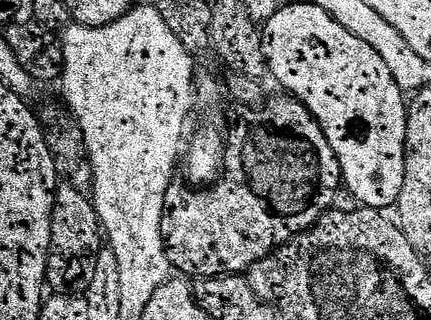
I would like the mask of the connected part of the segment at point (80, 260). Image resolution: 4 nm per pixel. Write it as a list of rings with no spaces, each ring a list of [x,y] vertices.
[[[61,183],[57,186],[57,196],[53,199],[53,218],[51,219],[51,243],[49,244],[49,262],[45,265],[45,280],[47,282],[48,288],[52,290],[54,294],[59,293],[71,293],[74,295],[84,295],[88,293],[91,287],[91,279],[95,279],[95,267],[97,266],[97,260],[101,254],[103,248],[103,230],[101,228],[101,220],[97,218],[97,212],[93,206],[90,194],[88,192],[80,193],[76,189],[76,184],[73,183]]]

